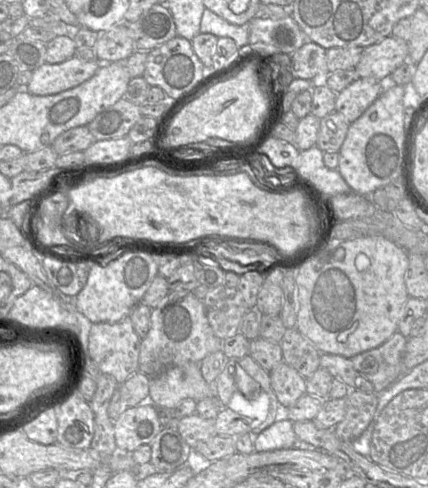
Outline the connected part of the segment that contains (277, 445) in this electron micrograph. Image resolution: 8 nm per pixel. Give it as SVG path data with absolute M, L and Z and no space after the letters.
M281 415L271 426L254 436L254 451L266 452L293 448L297 437L293 423Z

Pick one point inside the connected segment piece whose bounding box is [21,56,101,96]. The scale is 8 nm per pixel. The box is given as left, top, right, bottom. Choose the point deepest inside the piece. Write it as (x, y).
(49, 79)

